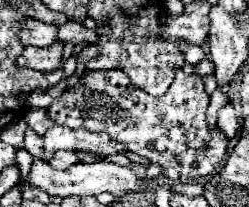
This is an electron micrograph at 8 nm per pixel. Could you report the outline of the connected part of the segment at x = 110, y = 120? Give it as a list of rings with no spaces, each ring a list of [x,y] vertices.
[[[86,70],[86,74],[90,74],[86,84],[72,86],[50,104],[50,120],[68,128],[86,126],[94,132],[108,132],[126,144],[130,152],[148,158],[152,164],[160,164],[164,176],[174,182],[208,176],[226,162],[228,140],[218,130],[208,132],[206,108],[210,96],[204,90],[202,76],[178,70],[170,90],[162,98],[154,98],[130,86],[122,70]]]

